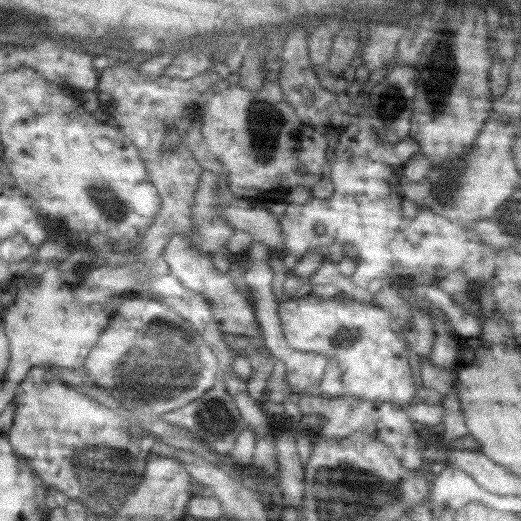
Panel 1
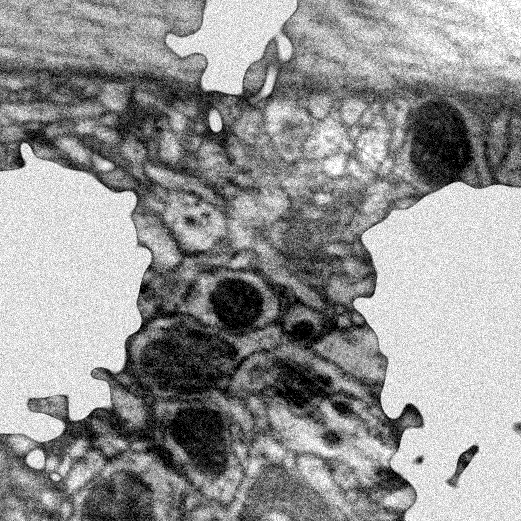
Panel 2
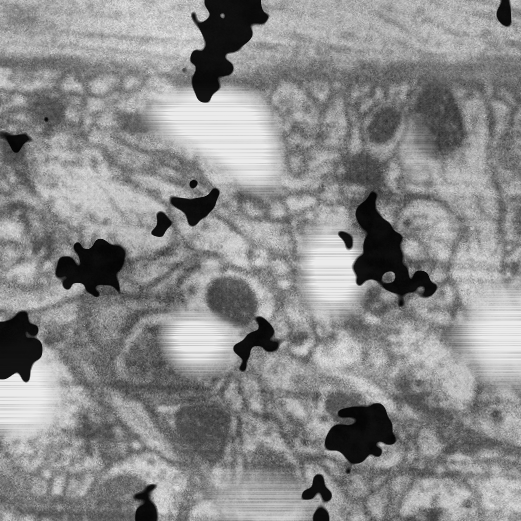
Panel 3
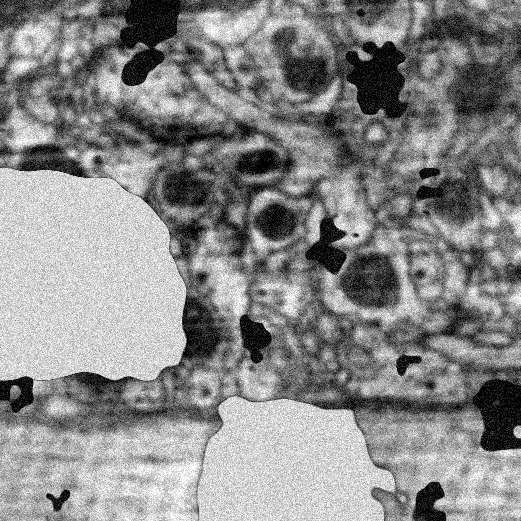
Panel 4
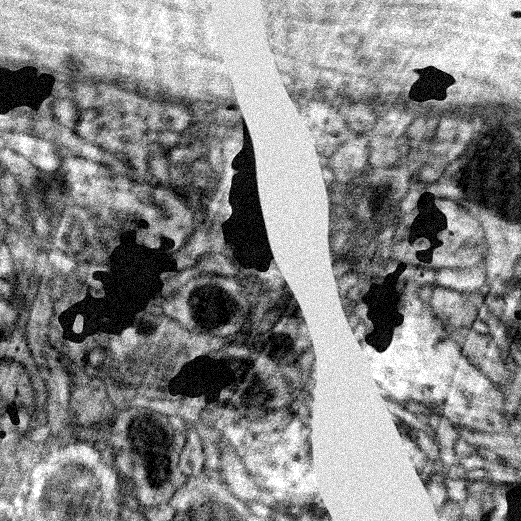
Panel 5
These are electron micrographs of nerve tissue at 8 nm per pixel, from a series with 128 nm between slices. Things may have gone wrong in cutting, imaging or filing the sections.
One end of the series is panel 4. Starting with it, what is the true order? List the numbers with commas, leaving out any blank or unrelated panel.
4, 5, 2, 3, 1

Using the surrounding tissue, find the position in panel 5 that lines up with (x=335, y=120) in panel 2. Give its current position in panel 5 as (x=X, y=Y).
(x=384, y=119)

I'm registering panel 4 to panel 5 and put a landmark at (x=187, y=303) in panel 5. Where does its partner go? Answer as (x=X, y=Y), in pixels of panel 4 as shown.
(x=298, y=215)

